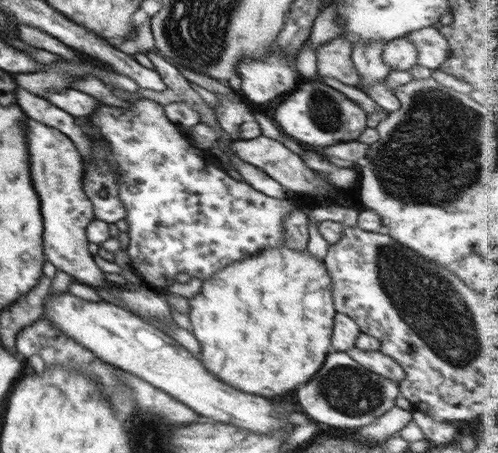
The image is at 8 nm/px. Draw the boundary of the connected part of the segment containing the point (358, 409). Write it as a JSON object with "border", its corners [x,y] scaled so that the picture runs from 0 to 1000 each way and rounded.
{"border":[[[665,773],[647,812],[596,859],[594,879],[627,932],[691,949],[723,949],[785,905],[803,868],[801,845],[731,812],[707,795],[695,775]]]}

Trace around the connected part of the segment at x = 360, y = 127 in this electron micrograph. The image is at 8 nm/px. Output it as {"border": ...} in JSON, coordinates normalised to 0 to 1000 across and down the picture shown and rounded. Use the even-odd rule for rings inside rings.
{"border":[[[622,177],[604,183],[578,208],[578,216],[558,234],[552,269],[578,302],[594,305],[608,322],[667,322],[671,318],[719,311],[719,302],[737,280],[737,252],[719,227],[703,221],[687,203],[659,190],[647,177]]]}

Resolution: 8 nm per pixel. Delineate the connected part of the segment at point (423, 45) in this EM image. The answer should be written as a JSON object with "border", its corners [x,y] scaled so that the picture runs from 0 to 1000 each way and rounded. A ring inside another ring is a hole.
{"border":[[[867,57],[823,71],[815,82],[835,99],[841,119],[837,141],[845,148],[871,157],[904,126],[904,104],[898,84],[880,64]]]}

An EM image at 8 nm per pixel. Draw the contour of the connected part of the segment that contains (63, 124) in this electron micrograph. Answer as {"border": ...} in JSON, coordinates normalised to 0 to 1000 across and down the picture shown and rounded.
{"border":[[[36,192],[32,219],[40,238],[50,247],[56,260],[84,269],[88,278],[100,283],[116,283],[120,291],[133,296],[157,329],[157,336],[167,347],[167,353],[181,355],[185,342],[185,309],[169,296],[169,287],[157,278],[153,258],[137,252],[133,243],[108,234],[96,219],[80,216],[60,208],[44,192]]]}

